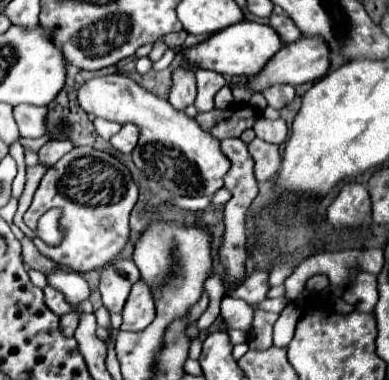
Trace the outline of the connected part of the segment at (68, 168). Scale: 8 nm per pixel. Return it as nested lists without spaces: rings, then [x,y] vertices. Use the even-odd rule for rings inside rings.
[[[74,147],[58,163],[54,163],[42,177],[34,201],[24,213],[24,223],[36,229],[38,219],[50,209],[62,209],[60,245],[46,245],[34,241],[38,251],[62,267],[70,267],[76,273],[88,273],[110,265],[124,249],[130,237],[128,217],[138,201],[138,187],[130,177],[130,171],[110,153],[94,147]]]

